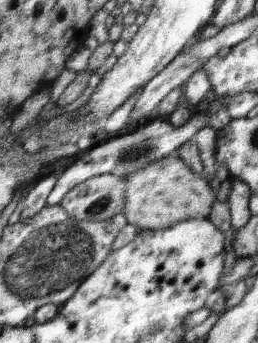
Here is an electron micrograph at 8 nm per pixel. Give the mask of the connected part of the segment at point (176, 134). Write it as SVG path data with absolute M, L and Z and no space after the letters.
M209 108L201 112L195 110L192 117L180 127L174 127L165 118L158 117L149 123L143 123L143 125L137 128L137 130L134 130L134 132L126 133L124 131L116 136L111 136L104 144L93 146L88 149L88 153L86 153L84 157L78 159L74 164L65 169L63 174L58 176L54 187L49 192L46 206L58 206L62 198L73 187L76 187L76 185L91 177L102 174L114 174L122 178L123 175L134 173L150 165L152 162L166 157L186 141L194 139L196 133L198 133L202 127L210 126L209 115Z

